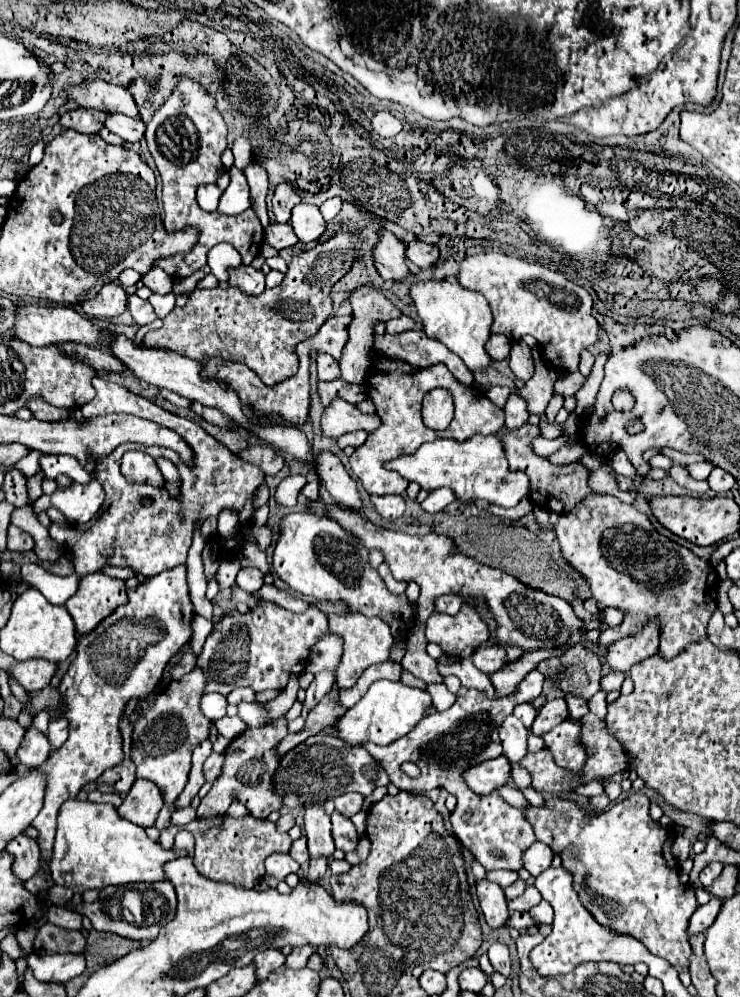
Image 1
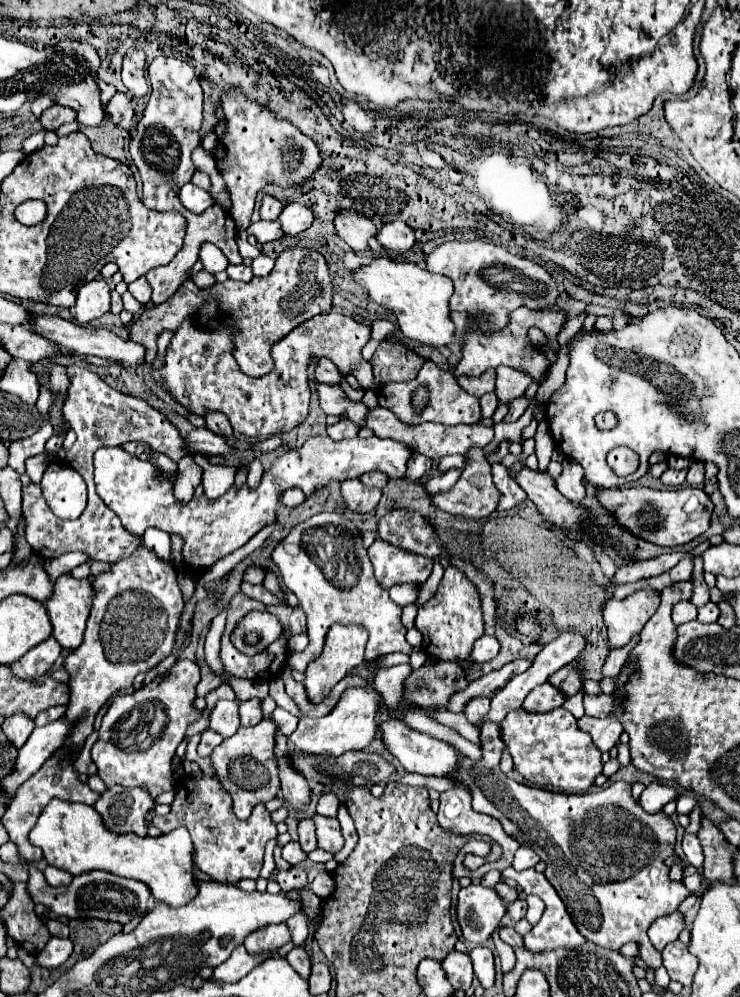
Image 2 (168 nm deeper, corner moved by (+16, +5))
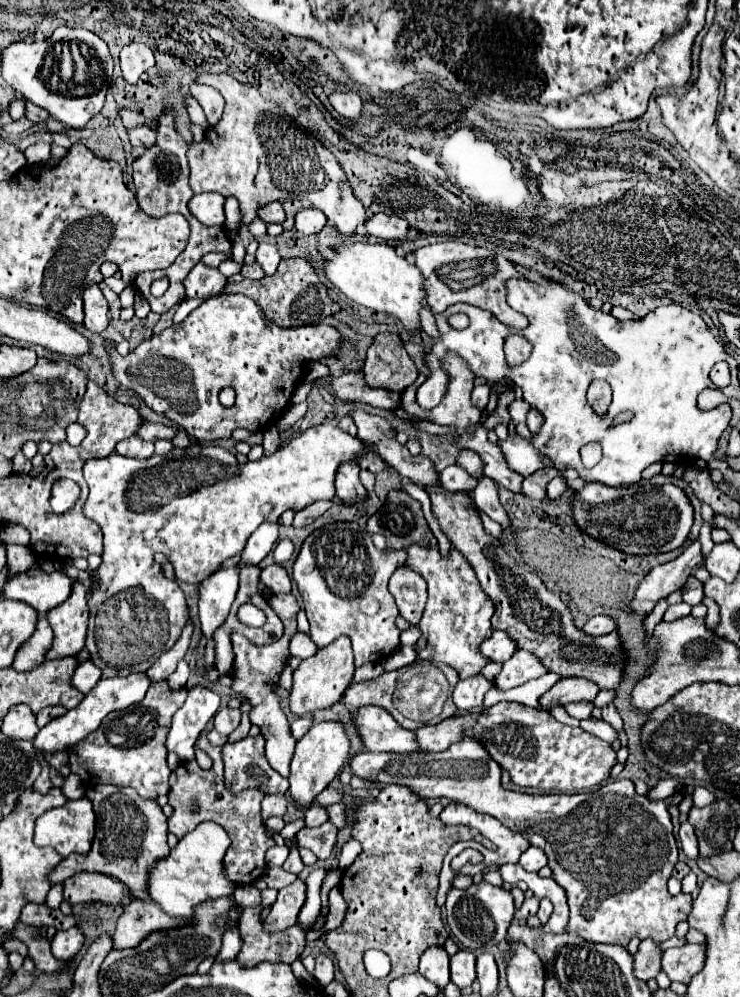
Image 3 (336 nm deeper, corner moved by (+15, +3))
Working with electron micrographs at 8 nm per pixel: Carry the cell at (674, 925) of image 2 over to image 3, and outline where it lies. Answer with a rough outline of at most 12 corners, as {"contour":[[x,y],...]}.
{"contour":[[653,939],[639,945],[635,977],[649,981],[661,971],[661,947]]}

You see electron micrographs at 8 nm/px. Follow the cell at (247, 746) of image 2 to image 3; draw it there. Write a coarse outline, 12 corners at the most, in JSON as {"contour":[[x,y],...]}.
{"contour":[[265,739],[223,745],[233,795],[287,793],[289,781],[265,759]]}

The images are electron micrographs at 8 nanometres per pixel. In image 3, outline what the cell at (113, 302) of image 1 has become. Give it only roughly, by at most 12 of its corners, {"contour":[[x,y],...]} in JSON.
{"contour":[[99,285],[85,289],[83,325],[93,333],[109,325]]}

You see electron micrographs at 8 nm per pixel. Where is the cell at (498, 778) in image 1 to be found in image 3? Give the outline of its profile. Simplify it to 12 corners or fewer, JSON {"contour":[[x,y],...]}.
{"contour":[[361,707],[355,723],[369,751],[421,751],[413,731],[381,707]]}

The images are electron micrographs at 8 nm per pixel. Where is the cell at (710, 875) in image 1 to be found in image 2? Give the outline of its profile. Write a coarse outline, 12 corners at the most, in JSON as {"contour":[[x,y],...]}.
{"contour":[[684,833],[682,849],[686,861],[700,869],[704,853],[698,837]]}

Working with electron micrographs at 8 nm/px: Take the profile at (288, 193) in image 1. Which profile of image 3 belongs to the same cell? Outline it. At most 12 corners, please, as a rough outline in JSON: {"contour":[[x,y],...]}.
{"contour":[[269,203],[259,209],[265,223],[283,223],[285,211],[281,203]]}

